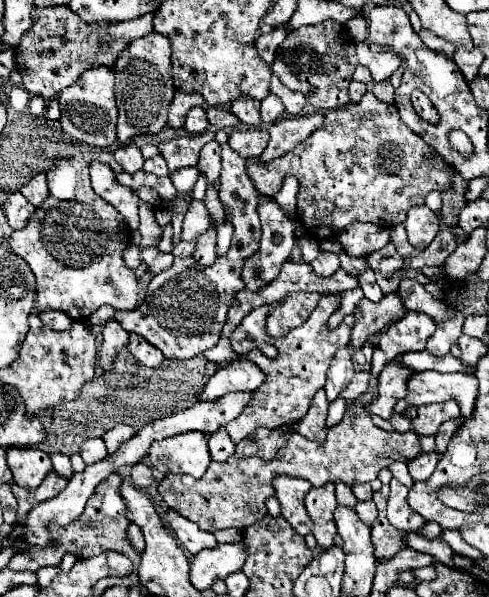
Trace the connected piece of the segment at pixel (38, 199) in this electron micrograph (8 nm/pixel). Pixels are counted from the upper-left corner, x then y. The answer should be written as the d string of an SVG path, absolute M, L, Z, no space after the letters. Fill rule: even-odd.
M38 173L28 185L24 185L20 189L20 193L32 203L32 205L40 205L46 197L48 197L48 187L46 187L46 175L44 173Z

